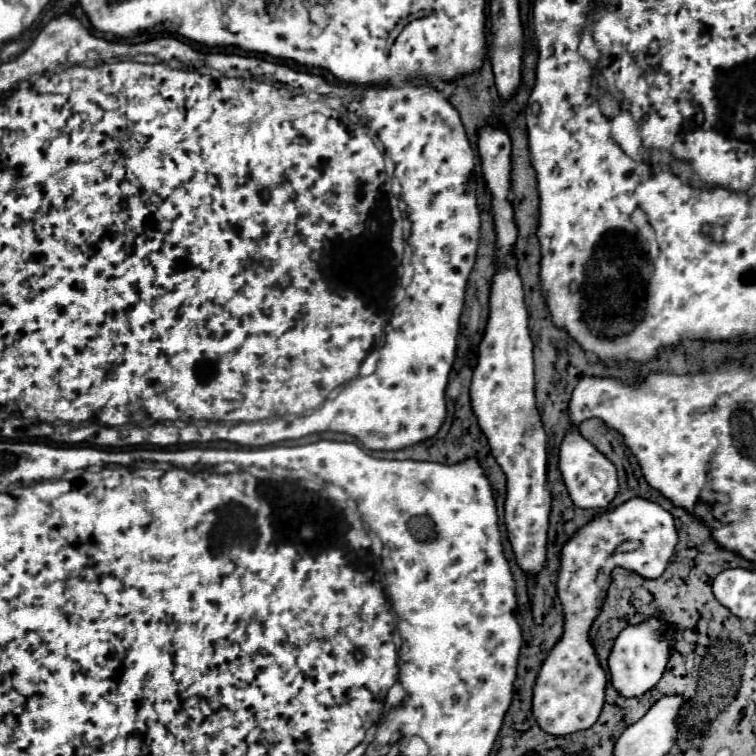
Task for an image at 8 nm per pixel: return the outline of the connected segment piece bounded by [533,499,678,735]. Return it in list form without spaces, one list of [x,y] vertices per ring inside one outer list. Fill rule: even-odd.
[[[629,499],[627,503],[595,517],[563,547],[557,593],[569,621],[565,621],[561,641],[545,659],[533,691],[533,715],[543,731],[551,735],[571,735],[589,729],[589,723],[597,721],[603,707],[607,677],[589,641],[589,627],[595,617],[593,609],[601,609],[605,601],[609,573],[619,565],[645,573],[645,577],[651,579],[661,577],[677,543],[675,519],[669,511],[653,501]]]

